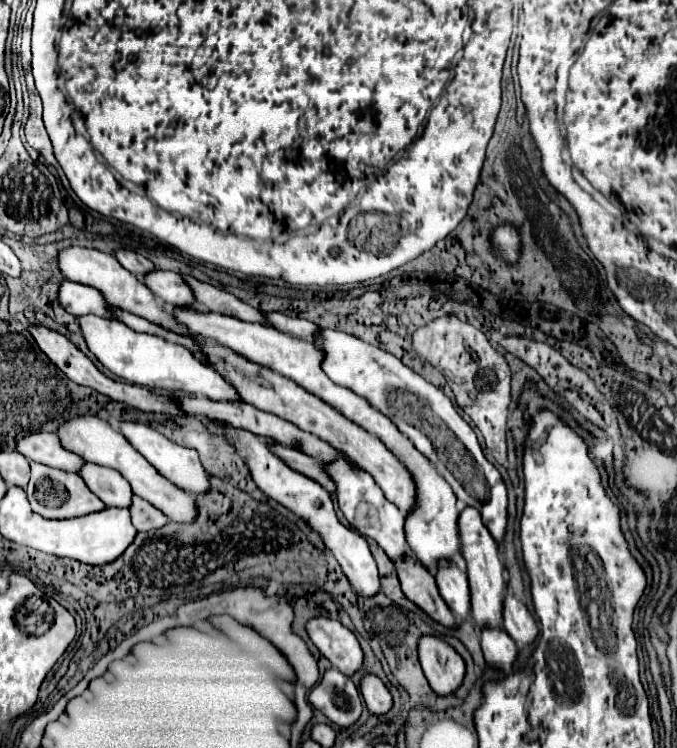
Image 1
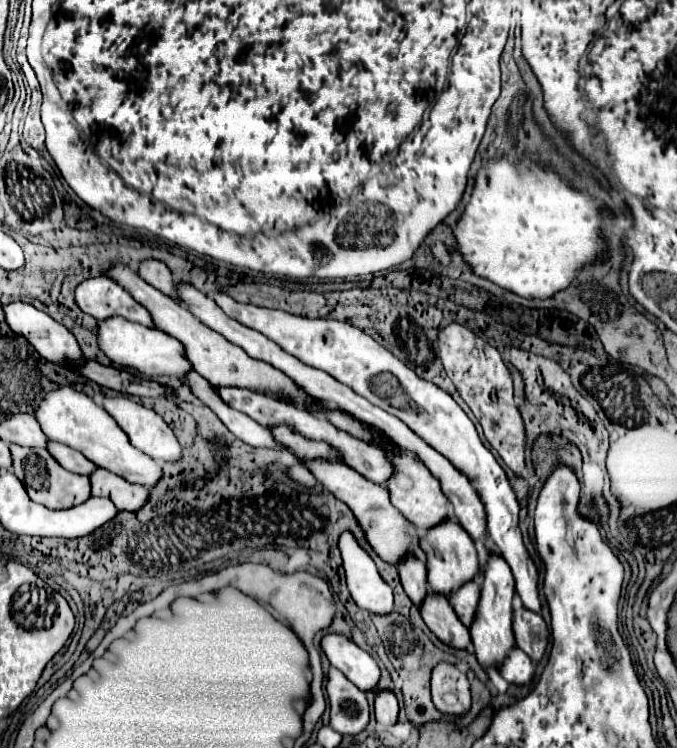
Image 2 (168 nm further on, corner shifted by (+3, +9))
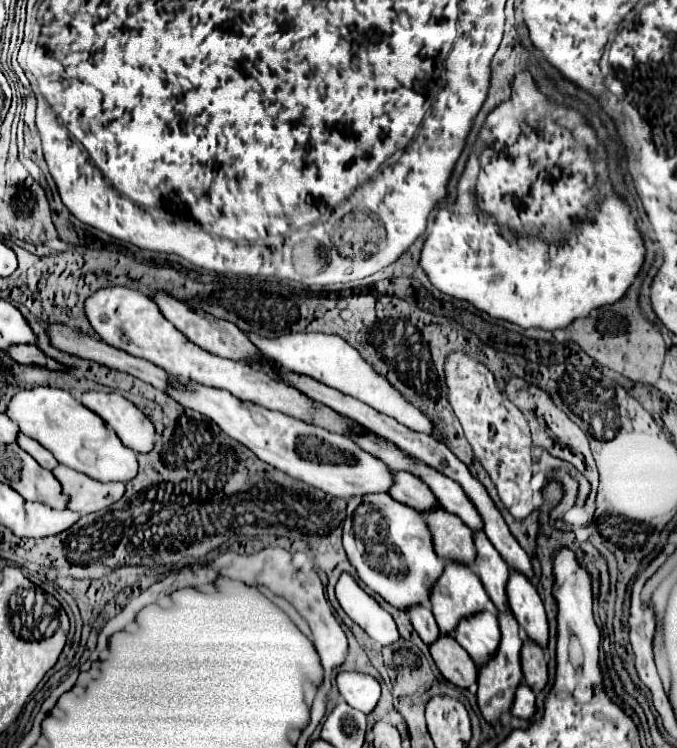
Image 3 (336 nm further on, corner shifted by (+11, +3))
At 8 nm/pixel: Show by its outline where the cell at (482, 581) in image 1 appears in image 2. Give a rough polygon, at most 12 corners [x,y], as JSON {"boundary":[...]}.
{"boundary":[[490,554],[470,628],[480,666],[496,670],[516,646],[514,578]]}

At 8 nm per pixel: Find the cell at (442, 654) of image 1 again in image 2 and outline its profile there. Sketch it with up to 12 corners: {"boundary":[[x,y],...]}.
{"boundary":[[440,662],[432,700],[446,716],[470,710],[464,672]]}

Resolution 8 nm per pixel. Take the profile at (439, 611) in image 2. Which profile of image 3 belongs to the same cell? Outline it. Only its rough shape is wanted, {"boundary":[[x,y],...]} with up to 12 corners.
{"boundary":[[448,634],[430,644],[430,654],[456,686],[476,682],[478,666]]}

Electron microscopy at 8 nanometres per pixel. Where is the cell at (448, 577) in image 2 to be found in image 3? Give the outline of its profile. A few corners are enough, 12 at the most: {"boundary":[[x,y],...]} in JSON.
{"boundary":[[446,562],[430,592],[440,632],[490,600],[468,564]]}

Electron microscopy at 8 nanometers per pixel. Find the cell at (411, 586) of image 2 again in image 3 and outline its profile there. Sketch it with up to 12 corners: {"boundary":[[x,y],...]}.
{"boundary":[[422,604],[406,610],[414,630],[426,644],[440,634],[430,610]]}

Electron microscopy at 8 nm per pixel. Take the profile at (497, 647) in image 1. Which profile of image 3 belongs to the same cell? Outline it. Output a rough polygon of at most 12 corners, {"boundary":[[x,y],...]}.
{"boundary":[[526,682],[516,686],[512,714],[534,714],[534,692]]}

